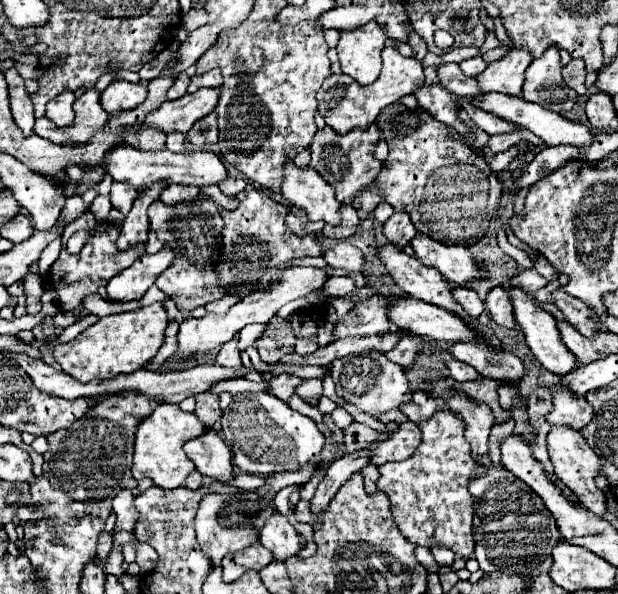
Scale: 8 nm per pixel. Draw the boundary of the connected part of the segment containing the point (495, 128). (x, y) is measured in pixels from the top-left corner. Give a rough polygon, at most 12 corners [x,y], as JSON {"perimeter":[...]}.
{"perimeter":[[456,98],[478,128],[494,134],[522,130],[512,122],[478,110],[464,98]]}

